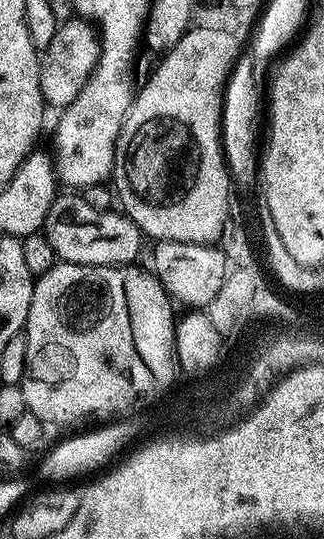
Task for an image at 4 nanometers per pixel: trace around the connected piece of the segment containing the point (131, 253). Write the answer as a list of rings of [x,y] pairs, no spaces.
[[[57,196],[56,202],[50,207],[47,219],[44,220],[42,230],[44,238],[54,247],[57,258],[61,262],[69,261],[75,265],[131,265],[140,253],[140,240],[142,234],[140,229],[127,215],[120,211],[109,211],[99,213],[90,203],[86,203],[83,196],[64,197]]]

